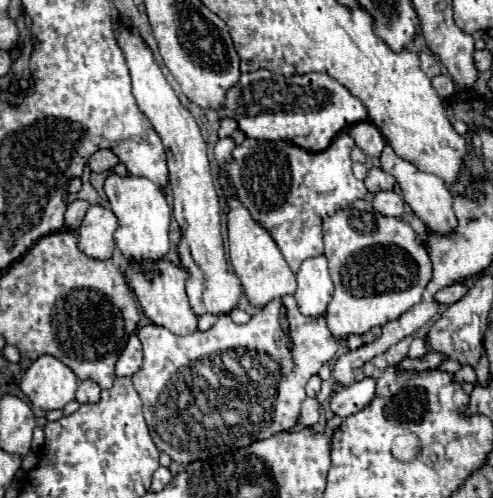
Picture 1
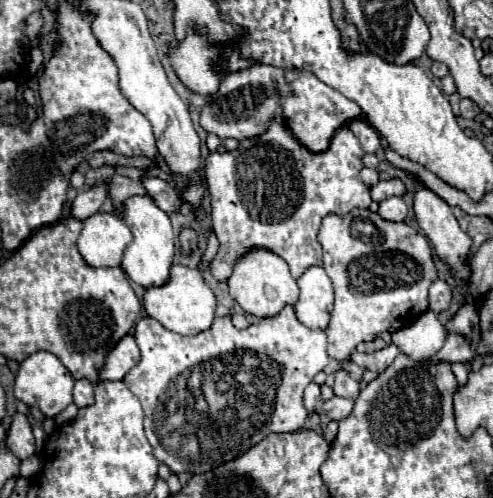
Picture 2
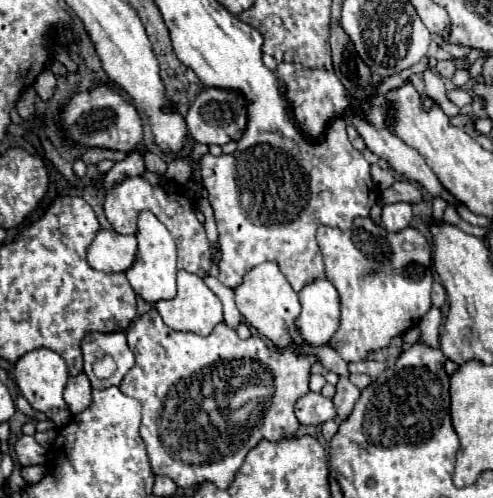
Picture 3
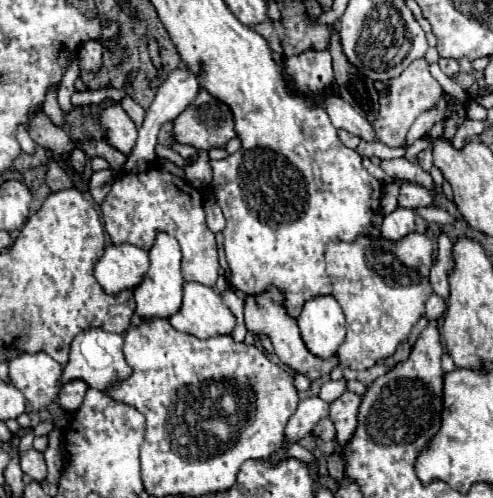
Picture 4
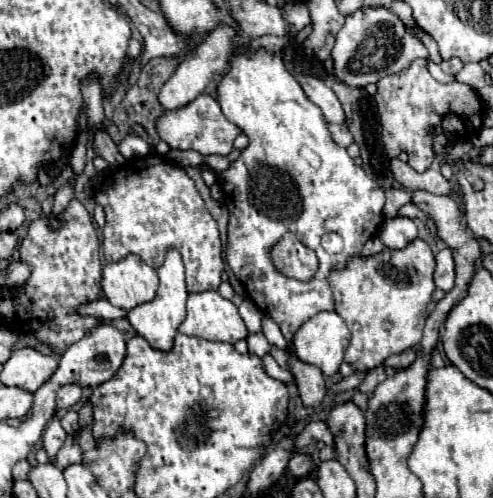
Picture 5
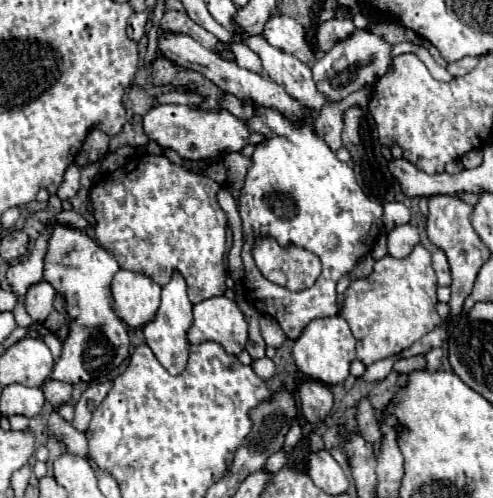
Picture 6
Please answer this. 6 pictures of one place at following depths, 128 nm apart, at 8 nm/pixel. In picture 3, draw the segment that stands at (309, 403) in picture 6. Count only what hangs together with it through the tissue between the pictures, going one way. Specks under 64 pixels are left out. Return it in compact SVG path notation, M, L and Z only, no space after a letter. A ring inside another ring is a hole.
M262 262L244 274L244 280L234 288L236 304L248 324L252 324L262 336L274 344L288 344L288 332L296 332L296 340L302 340L296 328L296 316L300 314L298 294L292 290L286 276L276 262ZM320 346L316 348L316 352L320 352L320 362L328 368L328 370L334 370L338 376L350 376L348 372L348 364L340 358L340 354L330 348L330 346Z

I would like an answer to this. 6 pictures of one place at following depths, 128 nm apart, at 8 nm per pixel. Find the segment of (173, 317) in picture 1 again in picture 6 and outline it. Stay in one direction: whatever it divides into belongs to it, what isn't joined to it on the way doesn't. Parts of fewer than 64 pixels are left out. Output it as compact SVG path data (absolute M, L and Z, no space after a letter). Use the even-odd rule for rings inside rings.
M214 296L214 298L202 300L202 302L194 304L192 314L194 314L194 320L192 320L192 326L188 330L188 342L190 344L200 344L204 340L212 340L212 342L222 344L224 350L232 352L232 354L238 354L246 346L246 342L248 342L248 322L242 316L240 308L230 298Z

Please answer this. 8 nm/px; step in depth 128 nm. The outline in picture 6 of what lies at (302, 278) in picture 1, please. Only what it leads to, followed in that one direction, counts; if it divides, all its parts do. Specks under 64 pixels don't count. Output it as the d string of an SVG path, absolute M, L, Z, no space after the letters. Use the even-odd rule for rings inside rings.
M342 316L316 318L304 328L300 338L296 340L292 358L304 376L320 380L324 384L340 384L348 378L350 362L354 360L354 346L356 340L348 328L348 322Z

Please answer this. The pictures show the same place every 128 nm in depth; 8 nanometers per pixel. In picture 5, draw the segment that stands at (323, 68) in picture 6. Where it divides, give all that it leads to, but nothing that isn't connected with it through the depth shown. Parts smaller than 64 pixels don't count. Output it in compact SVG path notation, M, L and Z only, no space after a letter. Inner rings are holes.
M362 6L354 14L346 16L346 24L336 36L336 44L332 50L332 70L338 80L346 84L356 84L356 88L366 84L376 84L380 78L406 70L412 60L428 58L428 50L418 36L410 32L402 20L384 6Z

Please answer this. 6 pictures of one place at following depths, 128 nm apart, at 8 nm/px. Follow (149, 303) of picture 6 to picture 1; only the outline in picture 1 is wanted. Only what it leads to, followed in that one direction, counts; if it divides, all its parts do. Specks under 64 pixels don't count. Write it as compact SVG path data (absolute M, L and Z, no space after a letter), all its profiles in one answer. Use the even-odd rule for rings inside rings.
M90 206L78 228L78 248L96 260L108 260L114 246L116 216L102 206Z

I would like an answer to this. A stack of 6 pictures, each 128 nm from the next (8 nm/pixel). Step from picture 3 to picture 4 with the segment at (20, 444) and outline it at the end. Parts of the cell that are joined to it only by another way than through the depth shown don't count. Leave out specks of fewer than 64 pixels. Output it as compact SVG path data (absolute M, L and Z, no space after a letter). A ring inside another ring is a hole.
M30 448L28 452L22 454L20 466L22 466L22 472L26 472L28 476L32 476L36 482L40 482L40 480L46 478L46 462L44 462L44 456L38 450L34 450L34 448Z

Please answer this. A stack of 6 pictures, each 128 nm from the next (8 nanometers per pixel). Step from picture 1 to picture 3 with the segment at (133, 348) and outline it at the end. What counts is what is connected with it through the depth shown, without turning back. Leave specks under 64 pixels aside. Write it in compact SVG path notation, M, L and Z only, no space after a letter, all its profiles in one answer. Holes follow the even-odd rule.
M112 332L112 334L92 334L86 336L82 344L84 352L84 372L92 382L92 388L108 388L108 386L120 386L120 380L124 374L134 366L134 352L130 350L126 342L124 332ZM104 354L110 354L116 362L116 372L112 378L98 378L92 372L92 362Z

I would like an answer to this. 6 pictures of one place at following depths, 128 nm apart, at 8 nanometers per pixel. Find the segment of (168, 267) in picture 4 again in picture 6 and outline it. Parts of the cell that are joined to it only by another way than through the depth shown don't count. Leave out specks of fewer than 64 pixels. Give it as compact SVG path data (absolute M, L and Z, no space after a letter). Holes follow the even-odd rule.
M174 272L170 282L162 286L160 308L156 310L154 318L142 326L146 344L150 346L154 356L160 360L160 364L172 374L182 372L184 364L188 360L188 338L186 338L186 334L188 334L190 324L192 324L192 302L188 300L188 294L186 294L186 280L182 278L180 272Z

